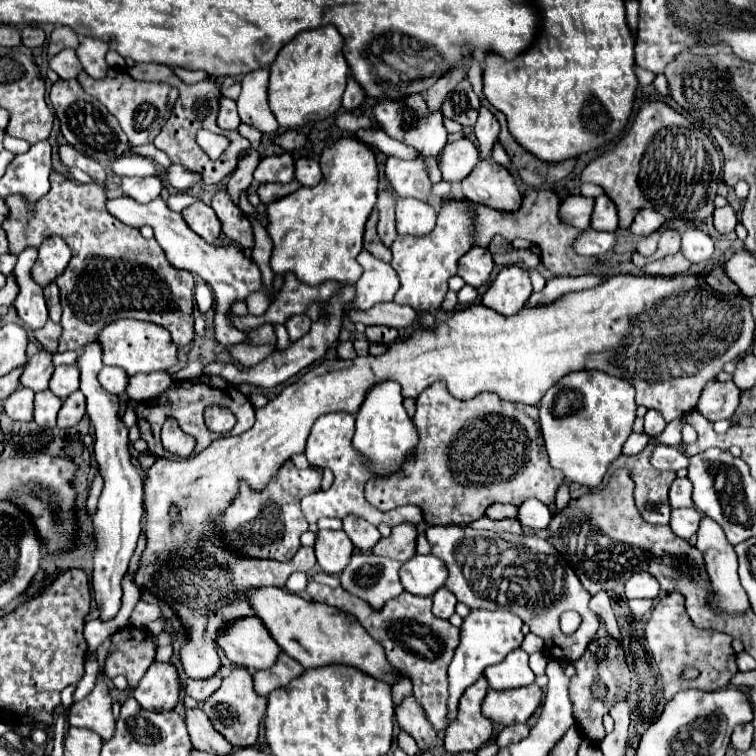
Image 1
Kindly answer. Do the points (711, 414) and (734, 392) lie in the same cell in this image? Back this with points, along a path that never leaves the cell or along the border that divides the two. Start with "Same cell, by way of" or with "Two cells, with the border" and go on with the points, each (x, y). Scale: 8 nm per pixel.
Same cell, by way of (722, 415)

